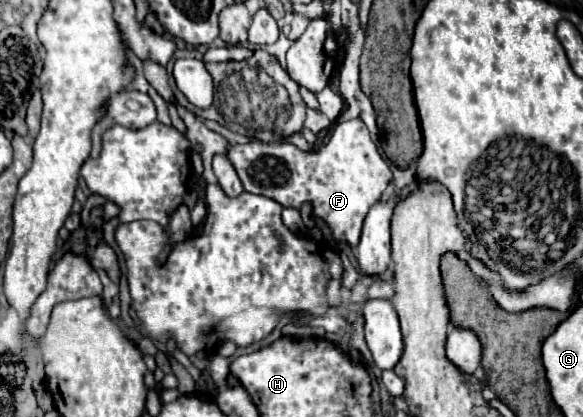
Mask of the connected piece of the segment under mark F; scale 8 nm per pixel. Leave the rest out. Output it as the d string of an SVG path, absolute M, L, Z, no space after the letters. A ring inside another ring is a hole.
M362 120L336 124L330 140L318 151L298 150L288 142L266 144L254 140L230 146L226 156L238 172L246 192L264 194L282 206L294 208L300 208L306 200L310 200L315 205L315 217L324 218L332 228L334 238L346 240L350 246L358 244L362 222L370 206L380 200L392 180L392 172L378 154L378 148Z

